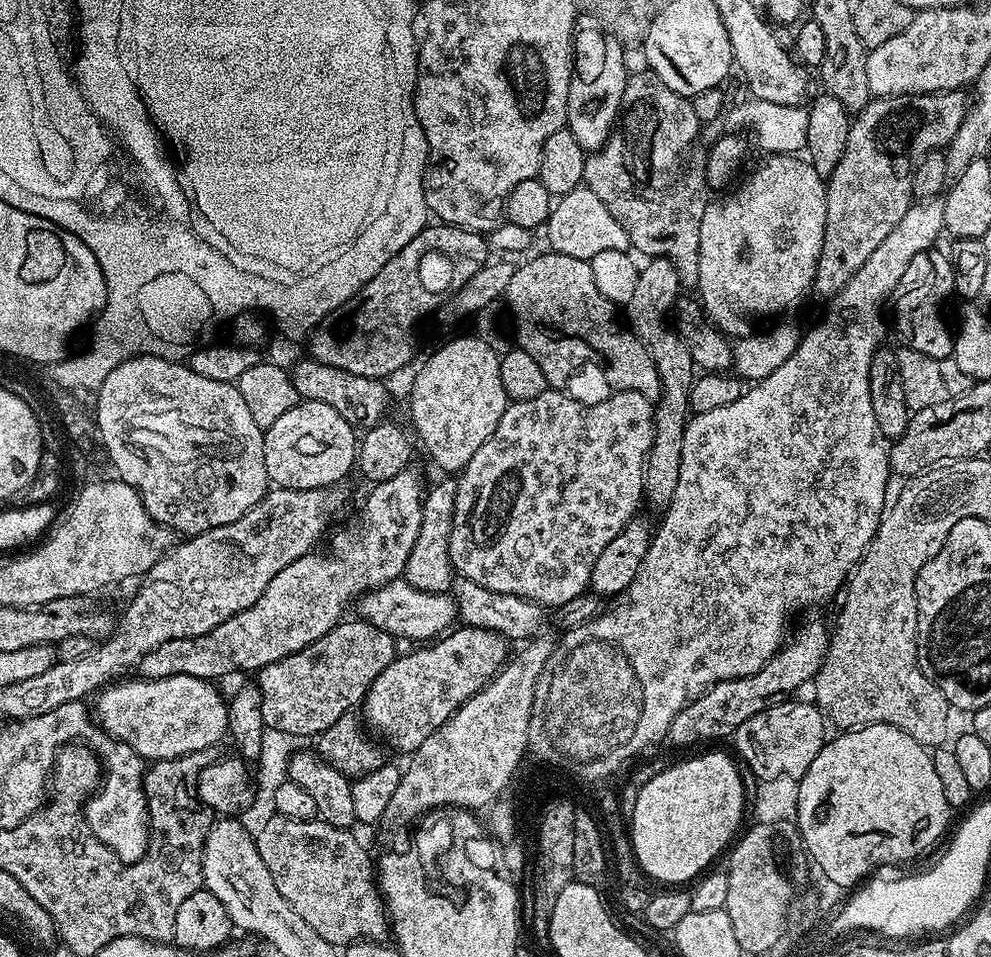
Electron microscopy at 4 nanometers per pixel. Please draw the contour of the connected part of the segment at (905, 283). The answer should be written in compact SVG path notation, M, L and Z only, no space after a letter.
M929 250L918 254L906 266L906 274L902 274L902 282L898 282L896 295L890 301L890 320L896 323L896 332L900 335L900 344L910 350L918 350L918 354L926 354L926 358L949 359L952 355L954 332L944 321L940 311L944 303L956 291L954 286L954 270L952 261L937 250Z

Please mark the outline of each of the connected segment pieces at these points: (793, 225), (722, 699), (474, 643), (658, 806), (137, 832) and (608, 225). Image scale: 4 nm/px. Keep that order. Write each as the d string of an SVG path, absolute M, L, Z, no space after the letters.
M768 154L763 157L764 161L756 168L756 173L737 190L733 196L728 196L725 200L713 199L706 206L702 214L700 223L700 257L698 258L698 299L704 306L704 313L709 320L725 334L731 334L735 328L740 328L744 324L743 316L772 316L775 312L780 312L783 308L788 308L800 295L811 289L812 280L816 277L816 267L818 258L822 254L822 242L826 234L826 187L825 177L814 170L814 166L809 164L807 159L801 158L796 154L778 156Z
M808 620L801 626L793 644L785 643L776 655L770 658L766 666L753 676L737 680L723 680L708 688L696 700L692 700L680 711L678 718L670 722L667 743L677 744L680 748L688 748L691 744L704 744L707 740L720 740L723 736L731 737L746 722L746 718L754 718L771 704L791 697L804 683L815 681L820 664L828 649L830 628L820 620Z
M467 626L457 627L451 634L441 635L435 642L417 648L420 648L417 652L397 655L374 678L362 701L362 720L367 731L373 737L381 736L376 737L381 741L388 740L389 749L397 748L405 754L415 752L475 692L482 691L510 656L510 641L502 634Z
M724 752L692 756L681 764L669 763L661 773L642 787L630 821L632 848L636 851L636 860L644 867L645 874L661 880L664 883L661 885L684 886L687 880L695 881L709 867L707 864L733 843L737 835L736 827L744 816L746 802L743 782L740 780L740 768L737 761L733 760Z
M123 742L111 745L108 756L112 761L106 764L106 775L98 791L88 801L86 813L90 830L101 843L122 863L136 864L148 848L148 803L144 797L145 761L133 748Z
M583 186L559 197L553 203L552 212L548 215L547 232L547 247L551 251L570 254L570 258L582 258L589 262L594 258L594 254L602 254L602 250L628 252L630 248L626 230L622 230L618 218L614 218L614 214L610 214L606 206L602 206L602 201L589 188Z

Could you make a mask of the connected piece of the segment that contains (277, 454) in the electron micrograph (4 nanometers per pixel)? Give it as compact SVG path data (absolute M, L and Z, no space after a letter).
M301 399L264 434L266 474L278 488L314 490L339 485L358 460L358 432L348 417L326 402Z

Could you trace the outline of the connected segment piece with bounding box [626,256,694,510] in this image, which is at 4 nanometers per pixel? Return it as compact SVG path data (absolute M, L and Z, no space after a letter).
M664 256L647 261L638 274L638 286L634 286L634 295L626 306L627 327L646 346L646 354L654 361L654 370L660 379L660 398L655 401L652 421L654 438L644 462L644 495L645 505L666 510L672 505L674 489L678 487L678 470L682 466L682 438L684 427L690 419L688 395L691 394L694 379L694 365L686 342L682 342L675 327L670 323L670 313L675 309L676 301L682 295L682 285L674 266Z

